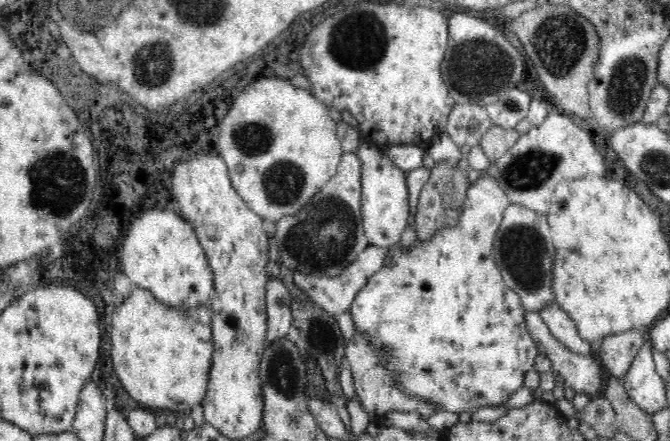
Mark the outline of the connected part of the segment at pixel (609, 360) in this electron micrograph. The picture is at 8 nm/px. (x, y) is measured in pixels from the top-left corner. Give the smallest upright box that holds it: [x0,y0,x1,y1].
[600,330,644,380]

